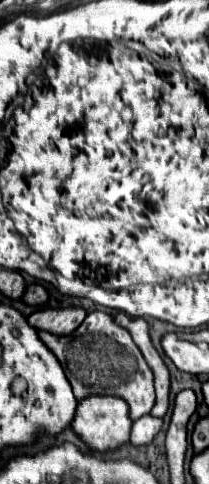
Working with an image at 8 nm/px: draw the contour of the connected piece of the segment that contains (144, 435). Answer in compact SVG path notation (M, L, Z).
M150 414L142 416L140 420L136 420L132 424L132 436L130 442L132 446L146 446L152 442L152 438L160 432L162 428L162 420L160 418L152 418Z

